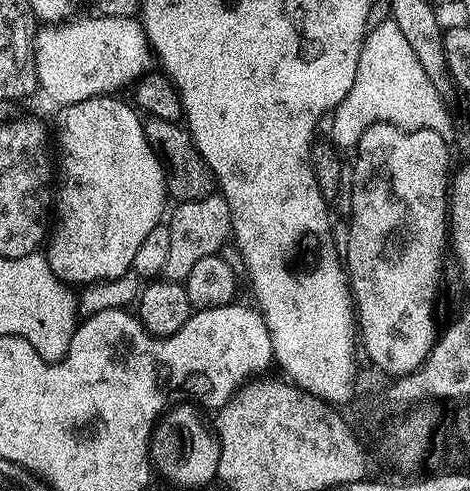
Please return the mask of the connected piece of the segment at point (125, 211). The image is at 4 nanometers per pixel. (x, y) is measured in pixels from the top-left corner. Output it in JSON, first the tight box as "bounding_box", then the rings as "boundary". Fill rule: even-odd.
{"bounding_box":[44,98,167,288],"boundary":[[[89,98],[59,109],[58,150],[62,153],[62,187],[56,190],[56,221],[44,253],[54,275],[71,288],[110,282],[129,273],[136,252],[140,252],[140,244],[144,244],[148,232],[163,221],[167,209],[166,172],[162,169],[162,161],[154,155],[144,136],[144,122],[139,111],[129,101],[121,102],[118,98]]]}

